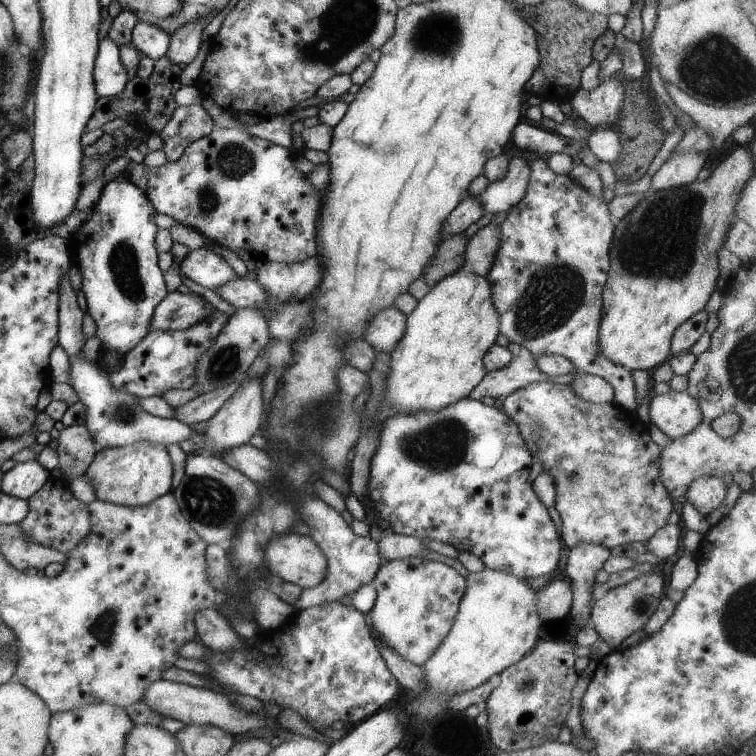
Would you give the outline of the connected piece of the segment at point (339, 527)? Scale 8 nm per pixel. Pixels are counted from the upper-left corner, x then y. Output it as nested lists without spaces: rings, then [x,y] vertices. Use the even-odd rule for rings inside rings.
[[[317,498],[303,500],[299,504],[299,508],[301,508],[299,510],[301,512],[301,518],[303,518],[303,522],[305,522],[305,525],[309,529],[311,540],[317,544],[317,548],[325,556],[327,571],[322,581],[316,587],[301,590],[301,594],[297,596],[297,600],[291,602],[291,608],[294,611],[299,611],[307,609],[309,606],[324,604],[325,602],[347,602],[352,593],[361,584],[372,581],[378,571],[378,566],[381,564],[380,555],[378,554],[378,543],[373,542],[367,536],[355,536],[340,514],[335,512],[331,506],[327,506],[325,502],[317,500]]]

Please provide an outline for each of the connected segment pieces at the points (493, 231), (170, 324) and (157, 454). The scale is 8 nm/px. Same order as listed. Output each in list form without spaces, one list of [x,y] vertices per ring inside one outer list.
[[[489,223],[467,240],[462,266],[475,276],[484,276],[491,268],[497,246],[499,246],[499,226]]]
[[[172,291],[155,306],[147,332],[153,330],[184,330],[211,314],[212,306],[202,297]]]
[[[133,442],[117,448],[97,450],[85,470],[85,478],[95,490],[95,499],[129,508],[149,505],[153,500],[172,491],[171,458],[166,446],[153,442]]]

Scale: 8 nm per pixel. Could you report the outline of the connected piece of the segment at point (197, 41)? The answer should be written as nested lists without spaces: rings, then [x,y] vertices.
[[[209,16],[209,18],[195,18],[191,22],[183,24],[181,28],[177,28],[170,35],[169,50],[164,55],[167,56],[167,60],[177,65],[191,63],[203,42],[201,32],[211,18],[212,16]]]

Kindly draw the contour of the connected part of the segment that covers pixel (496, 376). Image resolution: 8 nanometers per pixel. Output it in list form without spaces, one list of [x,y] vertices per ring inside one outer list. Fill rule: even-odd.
[[[524,350],[513,357],[513,360],[507,366],[493,371],[486,371],[481,381],[473,388],[467,398],[479,401],[487,396],[500,402],[511,392],[521,389],[527,384],[547,380],[548,377],[535,366],[533,356]]]

